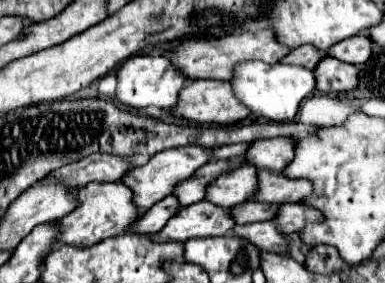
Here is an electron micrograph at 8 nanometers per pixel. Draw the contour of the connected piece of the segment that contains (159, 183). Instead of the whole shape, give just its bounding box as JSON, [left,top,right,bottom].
[122,145,212,211]

